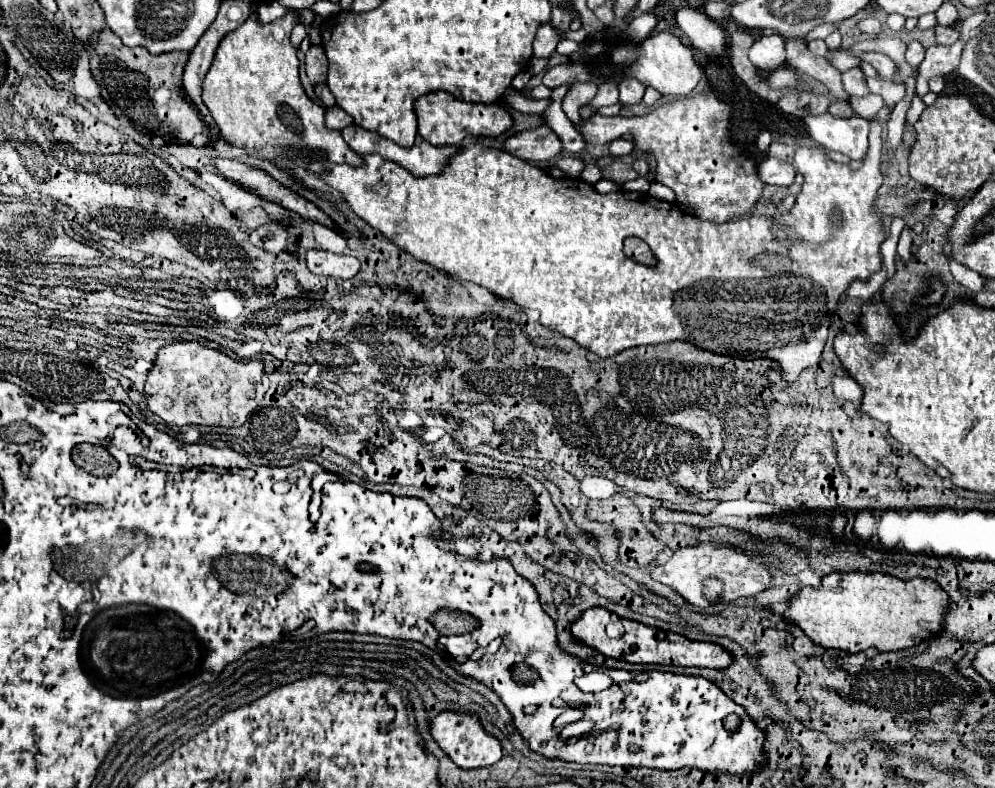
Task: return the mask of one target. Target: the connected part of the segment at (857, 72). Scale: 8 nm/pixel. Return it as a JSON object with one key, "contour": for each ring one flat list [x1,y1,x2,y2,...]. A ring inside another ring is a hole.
{"contour":[[860,67,848,69,846,73,842,73,842,85,848,97,864,97,868,95,868,85,866,85,866,77,862,73]]}

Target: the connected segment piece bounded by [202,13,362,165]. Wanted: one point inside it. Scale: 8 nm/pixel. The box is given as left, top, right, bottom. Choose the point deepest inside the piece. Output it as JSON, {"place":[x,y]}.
{"place":[252,89]}

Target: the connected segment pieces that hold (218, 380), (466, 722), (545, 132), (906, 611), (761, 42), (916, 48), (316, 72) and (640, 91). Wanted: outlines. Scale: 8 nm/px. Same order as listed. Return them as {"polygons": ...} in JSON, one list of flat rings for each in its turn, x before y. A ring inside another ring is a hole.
{"polygons":[[[182,341,166,345,158,351,152,371,148,373,144,397,148,407,166,423,182,425,220,425,240,427,254,413,264,397,262,361,240,363,224,351,210,349,198,341]],[[442,711,432,719,430,731,432,731,432,737,438,741,438,745,444,749,444,753,462,769,488,767,488,765,498,763,504,755,500,741,494,735,484,731,484,727,480,725,480,719,478,719,476,713]],[[540,125,532,131,510,135,504,141,504,151,518,159,536,163,536,161,548,161,550,157,560,153,562,147,558,135,548,125]],[[830,573,822,579,822,585,818,589,802,587,800,593,790,601,786,617,796,625,800,625,814,643,826,649,832,647,848,653,866,651,870,647,876,647,878,651,900,651,912,649,930,635,940,633,942,627,940,623,948,607,950,607,948,593,932,579,902,581,886,573]],[[762,35,760,39,754,41,750,47,750,61,758,71,772,71,780,67,786,61,786,51,784,51,784,41,778,35]],[[912,41,908,45,908,51,906,51,906,61,912,65,912,67,918,67,922,61,924,61,924,47,918,43,918,41]],[[310,47,306,51,306,75,308,75,308,79,314,85,324,83,326,71,328,71,328,61,326,61,324,49,322,47]],[[625,78,619,82,619,101,623,105,633,105,642,101,646,86,635,78]]]}

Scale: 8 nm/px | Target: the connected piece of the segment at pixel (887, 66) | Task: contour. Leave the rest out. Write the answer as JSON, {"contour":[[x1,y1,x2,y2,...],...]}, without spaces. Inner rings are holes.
{"contour":[[868,51,868,53,862,53,860,59,866,61,866,63,870,63,880,73,882,79,890,79,896,73,896,65,884,53,872,53,872,51]]}

